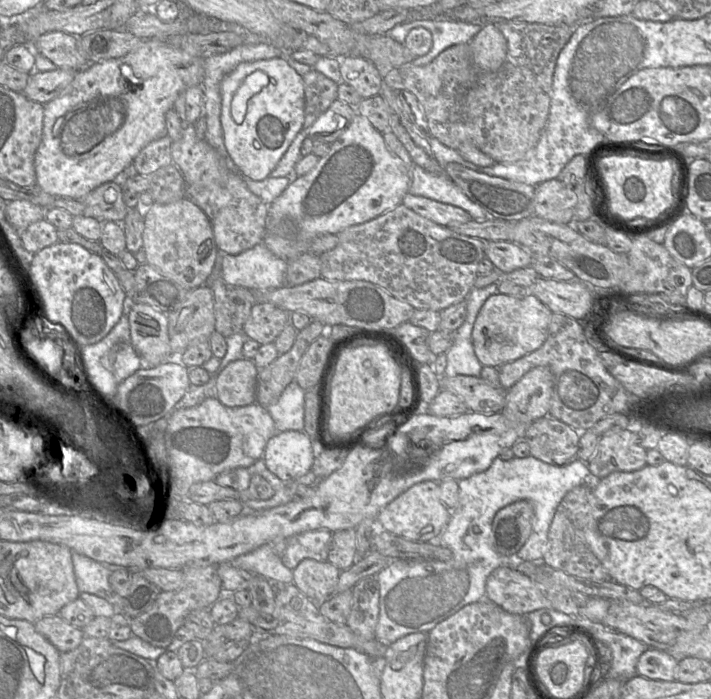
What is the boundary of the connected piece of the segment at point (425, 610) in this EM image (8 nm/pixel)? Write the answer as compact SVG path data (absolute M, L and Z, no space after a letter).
M529 455L525 458L515 456L508 461L497 457L487 470L458 480L458 504L451 510L450 519L438 538L441 545L451 549L452 558L449 561L394 559L376 574L379 583L376 638L391 644L411 633L428 633L462 607L487 599L486 581L489 575L514 559L494 549L492 532L495 514L513 502L528 500L534 508L534 527L528 540L515 554L515 560L542 561L558 505L571 489L590 479L588 465L580 459L555 466Z

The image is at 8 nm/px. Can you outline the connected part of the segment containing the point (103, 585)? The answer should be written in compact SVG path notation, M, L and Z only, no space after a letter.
M71 551L71 558L74 568L74 575L77 587L80 593L89 593L101 597L112 604L116 612L123 611L123 598L116 594L109 583L109 575L111 568L103 563L97 562L85 555L79 554L76 551Z

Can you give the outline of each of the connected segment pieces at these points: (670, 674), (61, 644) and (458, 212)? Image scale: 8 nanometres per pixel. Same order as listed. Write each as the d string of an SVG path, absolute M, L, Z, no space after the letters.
M648 648L638 659L637 673L652 680L676 680L678 659L666 650Z
M58 614L43 617L34 626L60 653L77 648L84 638L82 629L72 626Z
M407 193L404 196L402 205L422 217L448 228L472 220L470 214L459 207L444 204L422 196L412 195L411 193Z

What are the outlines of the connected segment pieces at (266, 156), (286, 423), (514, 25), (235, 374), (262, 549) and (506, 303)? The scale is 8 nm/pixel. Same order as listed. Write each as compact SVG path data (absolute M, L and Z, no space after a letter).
M281 57L241 62L222 79L220 94L224 144L231 159L243 175L256 181L267 178L303 128L305 96L302 76Z
M293 380L282 392L278 400L267 407L277 432L304 430L305 390Z
M528 22L494 23L507 40L507 56L494 72L480 72L472 62L468 43L453 45L442 51L429 64L406 64L383 70L384 87L394 91L408 90L420 103L429 128L429 135L445 146L458 150L463 143L471 143L495 163L515 163L525 158L536 146L548 121L551 90L556 62L561 50L570 40L574 27Z
M249 358L227 364L217 377L216 398L227 407L242 407L255 403L257 369Z
M264 544L251 552L236 557L229 563L255 575L260 575L275 584L293 583L293 570L282 563L272 544Z
M496 293L480 309L472 330L475 355L482 366L500 367L537 350L548 336L552 311L535 295L512 296Z

